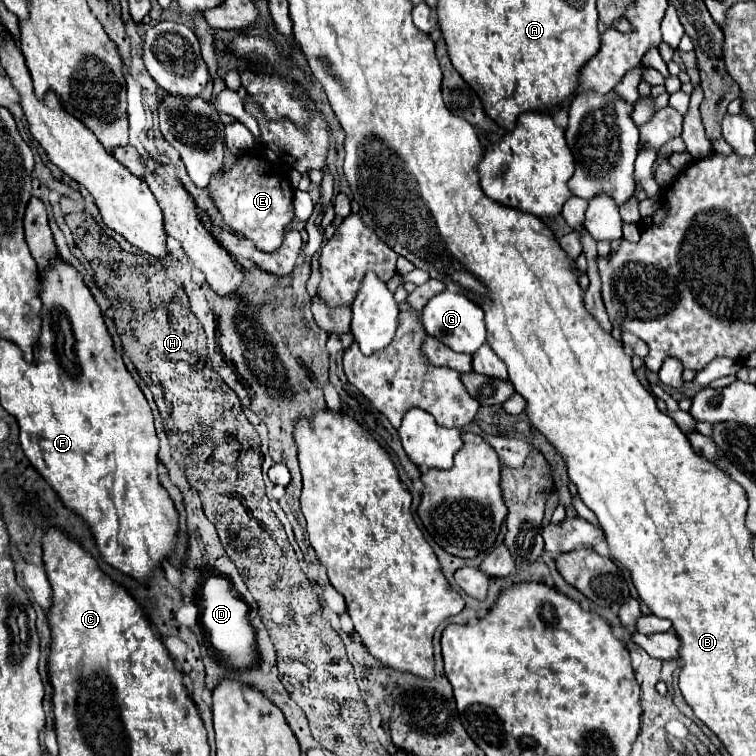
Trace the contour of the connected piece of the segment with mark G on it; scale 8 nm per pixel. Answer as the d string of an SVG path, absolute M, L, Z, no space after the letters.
M443 290L429 300L429 304L421 312L421 322L429 336L437 338L439 342L443 342L445 346L457 352L473 354L485 344L485 338L487 338L483 310L471 300L467 300L463 294L453 294L449 290Z

